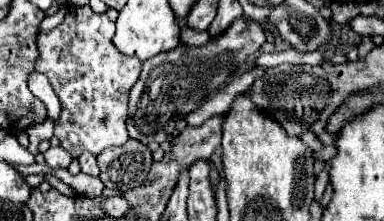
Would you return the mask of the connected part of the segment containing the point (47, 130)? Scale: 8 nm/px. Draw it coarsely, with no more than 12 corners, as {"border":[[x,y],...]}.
{"border":[[50,119],[28,127],[28,151],[38,155],[38,143],[52,139],[54,123]]}

